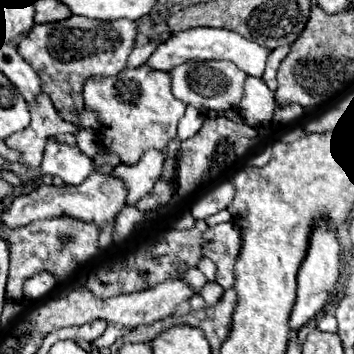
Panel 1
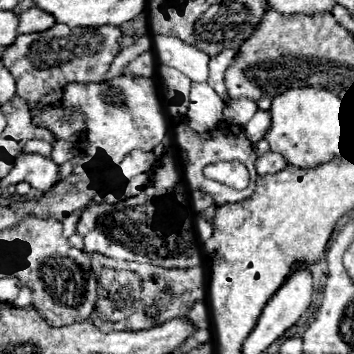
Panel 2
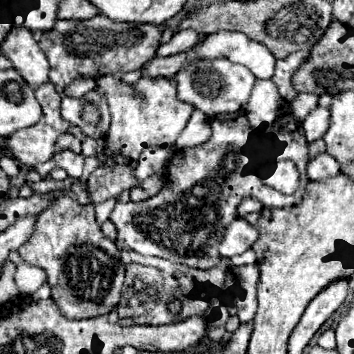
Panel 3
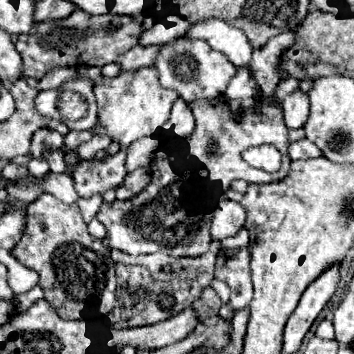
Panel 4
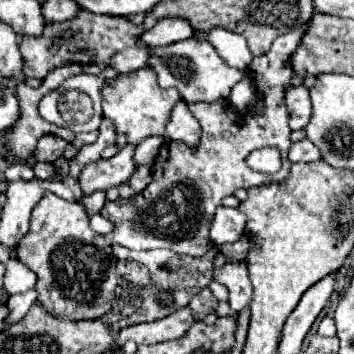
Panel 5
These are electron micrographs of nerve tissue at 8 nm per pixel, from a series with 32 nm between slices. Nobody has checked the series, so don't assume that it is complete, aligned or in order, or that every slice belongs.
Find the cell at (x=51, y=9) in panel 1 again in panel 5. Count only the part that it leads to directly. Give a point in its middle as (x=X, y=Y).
(x=57, y=9)

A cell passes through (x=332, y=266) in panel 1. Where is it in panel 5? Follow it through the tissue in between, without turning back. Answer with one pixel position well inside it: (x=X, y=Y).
(x=313, y=301)

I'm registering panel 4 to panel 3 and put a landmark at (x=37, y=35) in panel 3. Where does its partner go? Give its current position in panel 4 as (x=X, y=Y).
(x=13, y=37)

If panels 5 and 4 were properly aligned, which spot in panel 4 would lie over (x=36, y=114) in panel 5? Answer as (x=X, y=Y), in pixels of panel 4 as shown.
(x=31, y=110)

